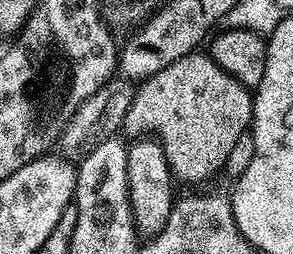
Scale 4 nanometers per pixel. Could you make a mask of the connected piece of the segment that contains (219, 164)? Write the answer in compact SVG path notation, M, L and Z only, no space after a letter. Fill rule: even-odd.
M196 50L191 53L191 55L180 57L180 61L172 61L172 65L160 69L160 73L150 76L139 87L142 88L137 88L134 94L134 101L128 109L128 117L124 117L124 121L122 122L122 131L125 132L125 134L130 134L131 136L129 138L134 141L143 137L153 137L157 139L158 144L164 149L164 157L170 166L170 174L179 184L202 183L205 179L212 178L217 171L221 172L228 161L228 153L232 153L232 148L236 146L236 141L240 141L240 137L251 130L254 117L254 101L251 92L243 83L236 81L236 77L224 73L224 69L220 69L220 65L216 65L216 61L212 61L209 54L203 53L201 50Z

